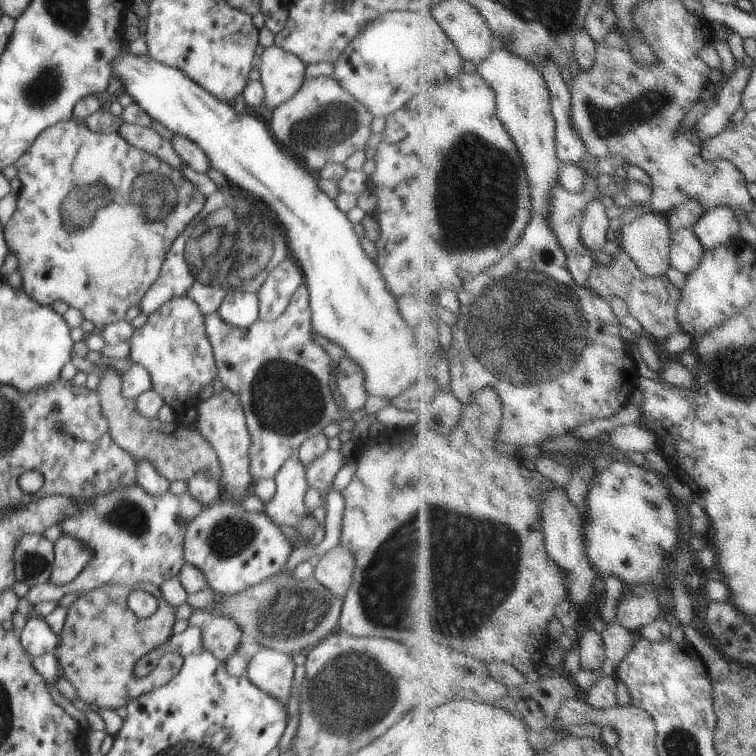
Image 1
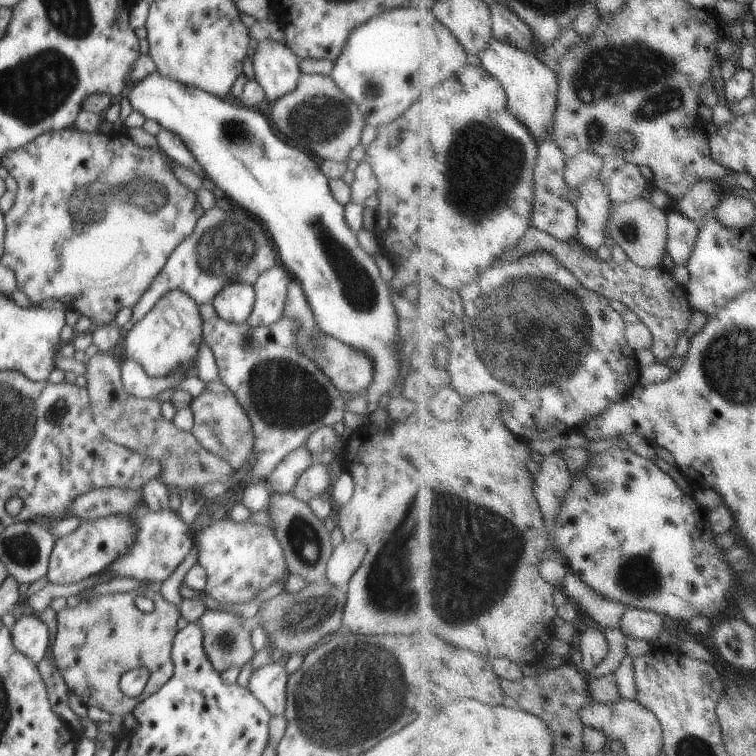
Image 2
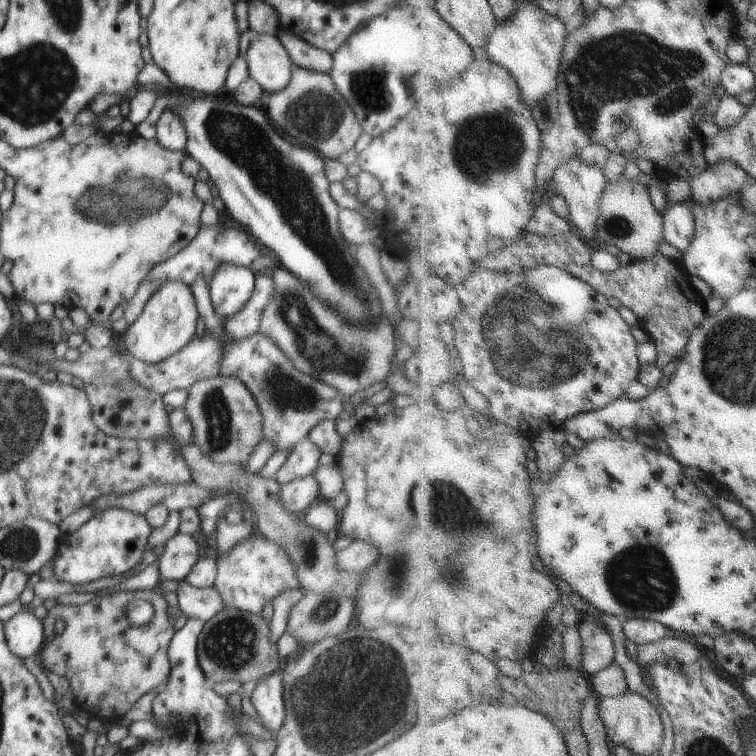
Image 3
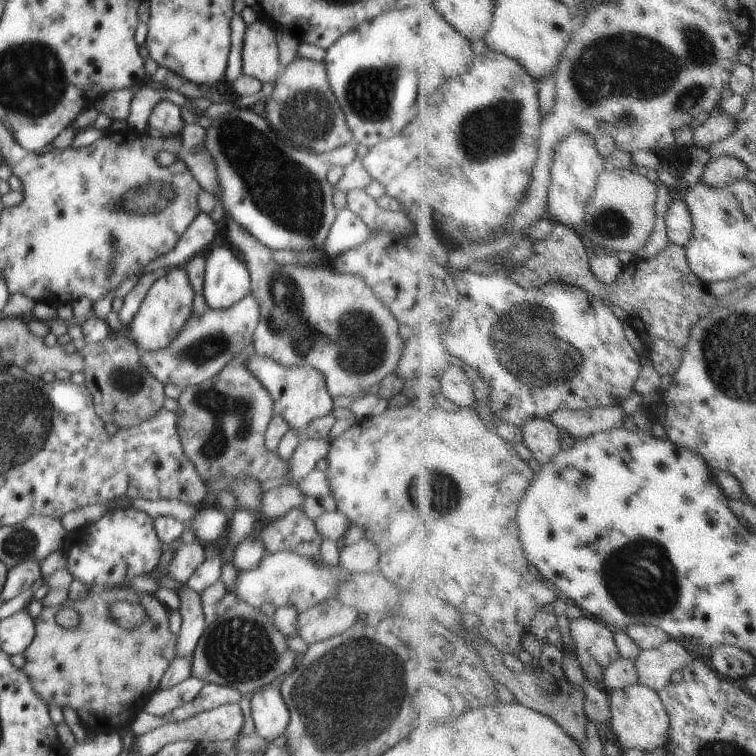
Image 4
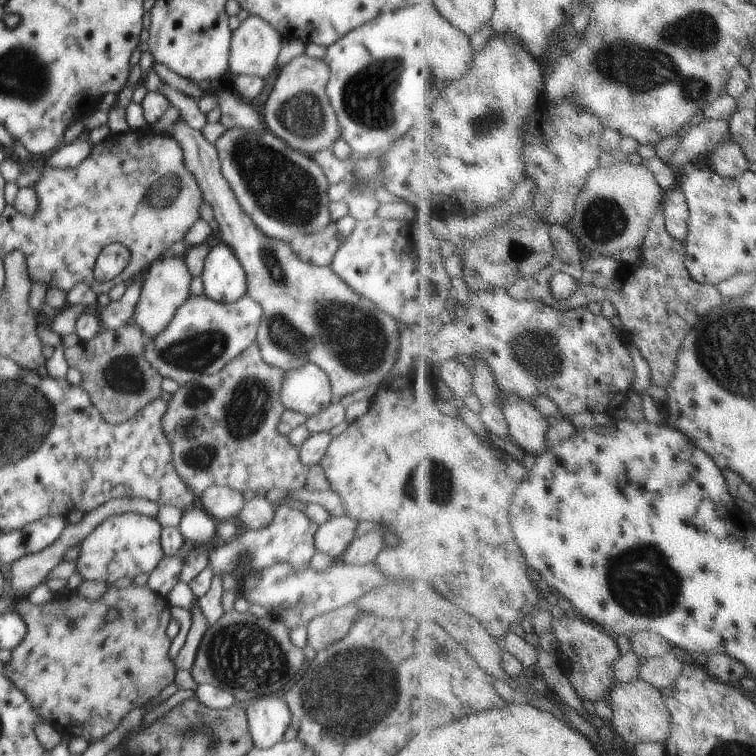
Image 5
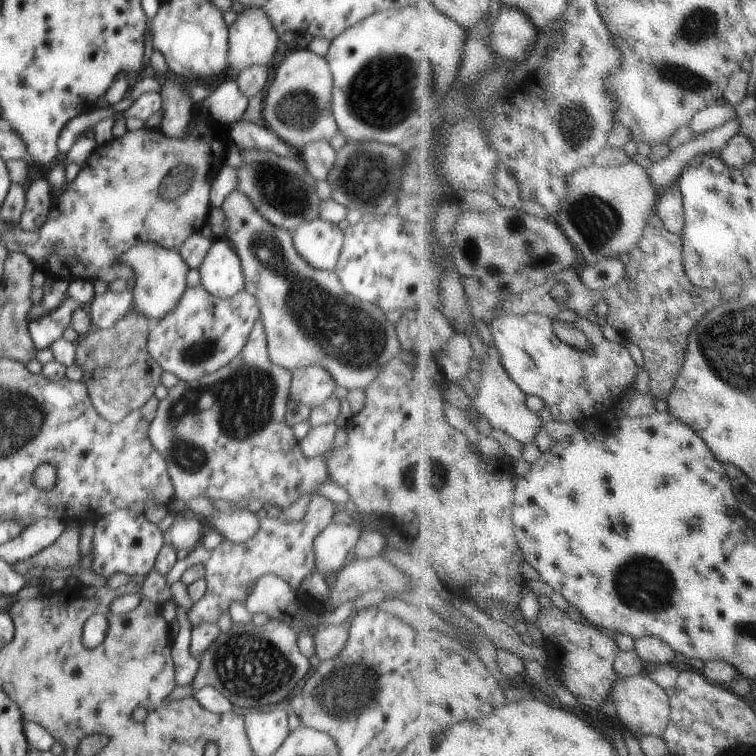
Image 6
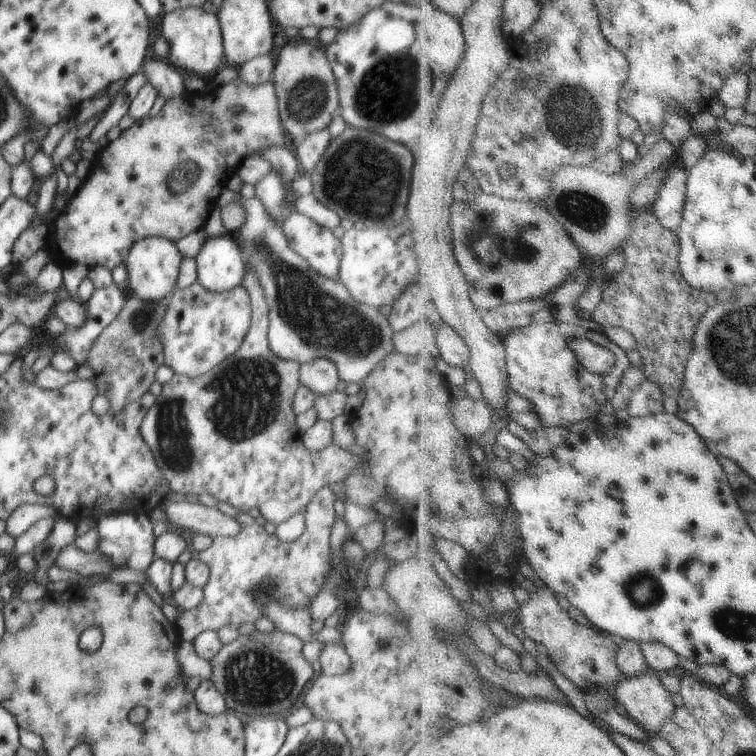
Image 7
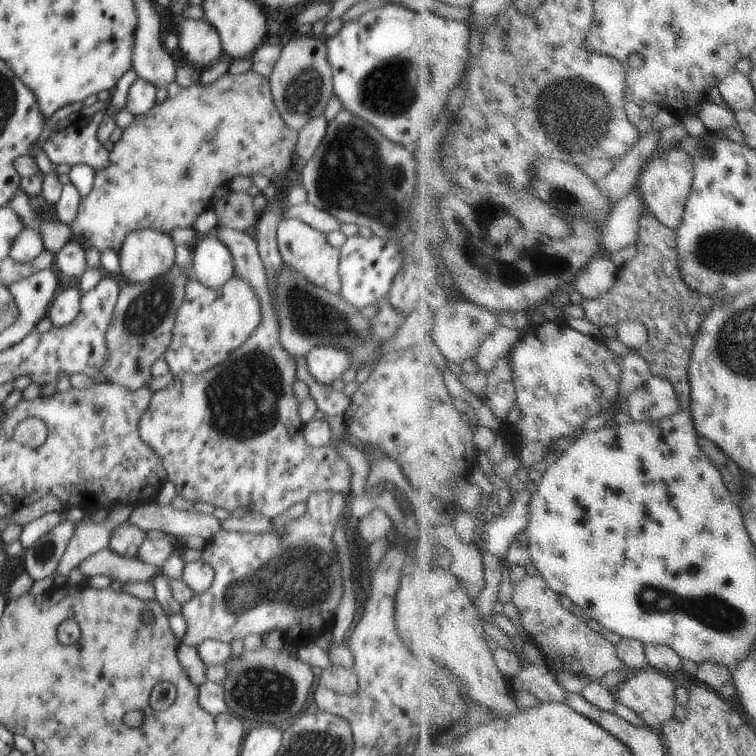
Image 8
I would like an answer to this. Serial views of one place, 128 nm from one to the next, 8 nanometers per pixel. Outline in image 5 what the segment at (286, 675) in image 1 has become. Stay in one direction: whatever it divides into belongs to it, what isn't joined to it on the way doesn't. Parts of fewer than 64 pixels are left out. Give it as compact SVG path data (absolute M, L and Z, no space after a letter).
M282 693L260 696L245 705L253 746L272 748L284 738L291 724L291 712Z

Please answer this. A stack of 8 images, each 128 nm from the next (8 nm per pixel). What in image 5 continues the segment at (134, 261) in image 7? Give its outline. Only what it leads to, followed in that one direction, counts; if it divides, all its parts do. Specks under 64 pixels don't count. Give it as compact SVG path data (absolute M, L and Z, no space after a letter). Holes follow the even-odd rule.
M108 244L95 260L95 282L108 285L128 266L132 252L123 244ZM162 256L156 262L152 262L146 272L141 275L142 292L134 308L132 321L142 330L147 339L156 338L170 324L176 310L191 294L192 278L184 257L165 258Z

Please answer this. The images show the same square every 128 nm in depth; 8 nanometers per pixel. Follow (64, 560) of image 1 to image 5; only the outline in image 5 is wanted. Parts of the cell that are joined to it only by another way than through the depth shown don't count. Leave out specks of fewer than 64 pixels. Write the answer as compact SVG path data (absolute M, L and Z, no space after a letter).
M136 512L110 516L99 524L80 546L80 556L76 561L82 580L94 580L114 585L120 578L130 578L136 582L147 577L163 559L161 547L162 527L155 518Z

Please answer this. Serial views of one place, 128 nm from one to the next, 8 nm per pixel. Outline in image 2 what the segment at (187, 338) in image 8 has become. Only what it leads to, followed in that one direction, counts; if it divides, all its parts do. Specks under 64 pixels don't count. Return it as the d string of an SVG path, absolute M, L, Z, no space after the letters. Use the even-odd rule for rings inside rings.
M277 264L266 270L253 286L255 306L246 322L252 327L270 326L283 316L292 274ZM129 359L121 367L121 380L125 392L131 396L151 401L165 390L178 386L178 384L188 377L188 374L190 374L190 371L186 373L177 371L170 377L150 377L143 372L140 364Z

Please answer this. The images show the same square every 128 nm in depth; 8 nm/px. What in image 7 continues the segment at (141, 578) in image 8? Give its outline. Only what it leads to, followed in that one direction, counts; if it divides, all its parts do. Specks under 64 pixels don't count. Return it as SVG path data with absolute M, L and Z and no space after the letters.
M74 543L68 544L60 552L60 556L56 558L55 565L64 568L64 570L82 574L82 576L94 576L94 574L97 574L107 577L108 574L117 569L116 566L112 566L112 562L102 552L98 550L92 553L82 552L82 550L78 550L74 546Z

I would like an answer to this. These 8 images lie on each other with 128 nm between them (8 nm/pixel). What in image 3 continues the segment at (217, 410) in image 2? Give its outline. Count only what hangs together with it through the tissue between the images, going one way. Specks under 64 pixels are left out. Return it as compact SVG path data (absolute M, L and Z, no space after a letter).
M222 376L196 381L188 389L183 406L192 426L192 439L204 454L220 464L246 464L256 445L263 440L262 414L248 390L236 376Z

